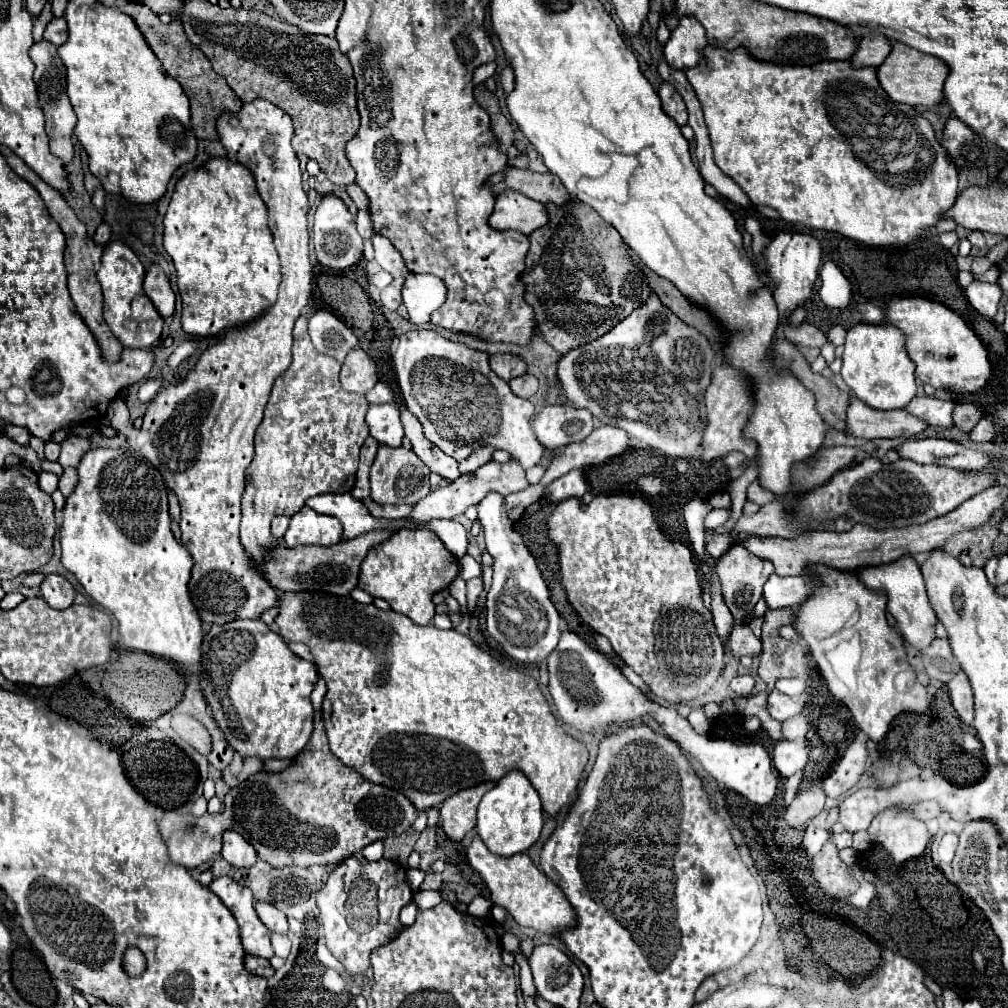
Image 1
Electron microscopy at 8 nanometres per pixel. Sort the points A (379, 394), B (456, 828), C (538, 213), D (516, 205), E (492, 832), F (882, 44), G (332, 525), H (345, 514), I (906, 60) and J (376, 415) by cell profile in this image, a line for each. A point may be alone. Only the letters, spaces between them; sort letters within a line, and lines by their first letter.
A
B
C D
E
F
G
H
I
J

